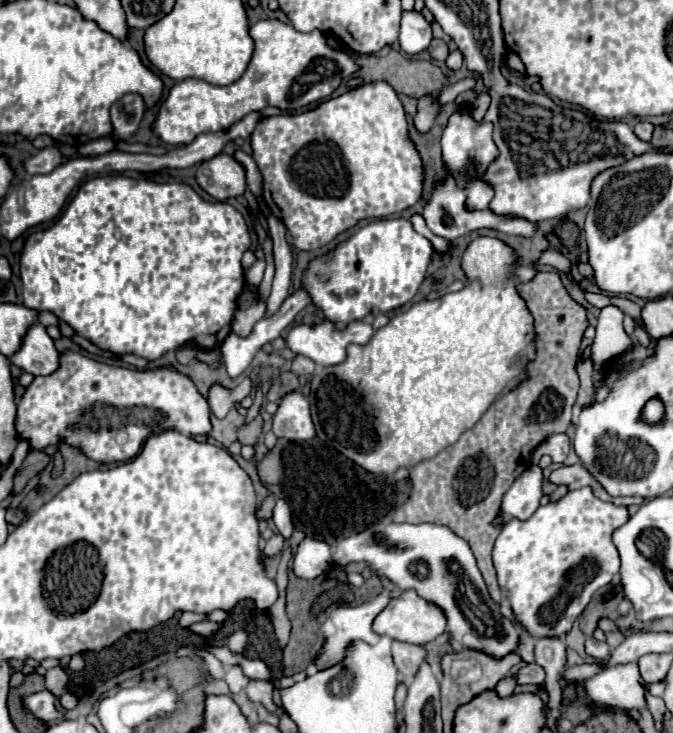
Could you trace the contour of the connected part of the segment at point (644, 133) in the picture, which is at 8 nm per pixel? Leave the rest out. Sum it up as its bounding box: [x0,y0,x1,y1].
[634,122,654,142]

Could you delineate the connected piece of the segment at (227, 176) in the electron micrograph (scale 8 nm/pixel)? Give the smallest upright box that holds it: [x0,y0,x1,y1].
[196,154,246,202]

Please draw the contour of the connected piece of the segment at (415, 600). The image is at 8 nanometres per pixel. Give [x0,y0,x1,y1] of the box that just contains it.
[372,590,446,644]

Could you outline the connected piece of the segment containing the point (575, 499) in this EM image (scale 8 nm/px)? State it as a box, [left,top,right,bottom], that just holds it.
[492,488,628,638]

